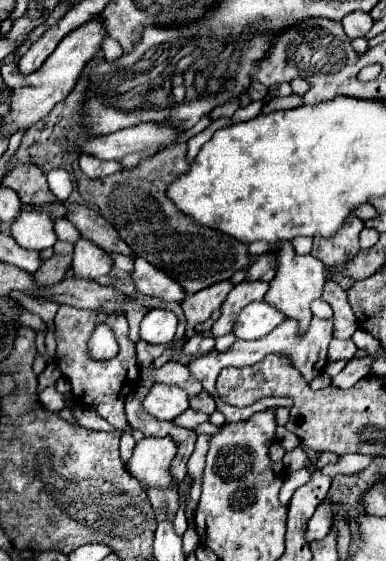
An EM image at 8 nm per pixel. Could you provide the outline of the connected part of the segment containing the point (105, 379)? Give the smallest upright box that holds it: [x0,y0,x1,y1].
[55,305,139,431]

